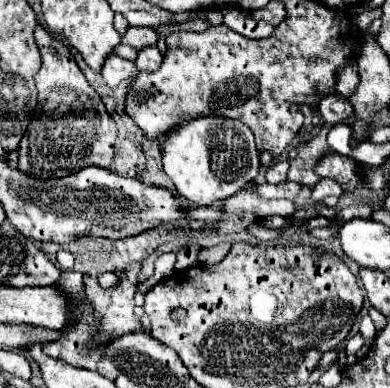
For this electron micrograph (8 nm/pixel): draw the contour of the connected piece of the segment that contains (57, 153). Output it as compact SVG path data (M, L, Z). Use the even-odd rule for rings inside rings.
M37 26L35 40L43 58L41 70L35 74L39 100L35 116L31 118L31 124L17 150L17 168L39 180L63 178L79 172L85 166L109 168L117 140L113 116L105 110L99 94L89 86L63 42L51 38L43 26Z

